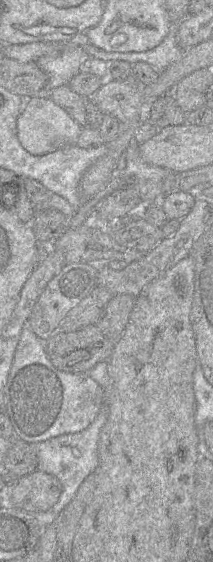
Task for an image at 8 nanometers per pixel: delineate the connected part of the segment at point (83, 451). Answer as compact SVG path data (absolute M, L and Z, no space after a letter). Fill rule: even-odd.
M103 405L95 420L86 429L33 444L38 460L37 470L55 476L62 485L58 501L44 513L35 514L38 520L41 520L42 530L45 526L52 524L57 514L73 499L81 483L97 468L100 431L107 421L108 414L108 405Z

